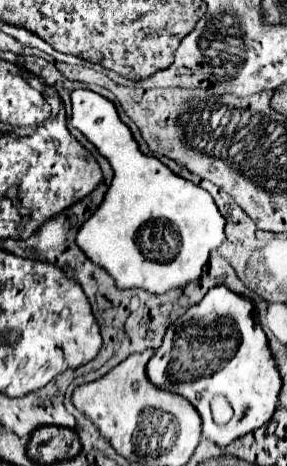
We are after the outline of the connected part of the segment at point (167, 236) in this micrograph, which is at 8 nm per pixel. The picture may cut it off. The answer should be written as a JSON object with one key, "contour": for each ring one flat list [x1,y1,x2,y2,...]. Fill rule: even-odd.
{"contour":[[77,89,71,93,71,103,71,125,79,129,87,137,87,141,91,141,97,147,97,151,111,163,115,171,115,177,105,193,103,203,77,231,75,243,79,245,79,249,95,265,105,269,115,279,119,289,139,287,153,295,161,295,171,289,183,287,191,281,197,281,203,273,203,267,209,261,211,249,217,249,225,241,225,219,219,213,213,197,195,183,175,175,157,157,143,155,139,151,137,141,133,139,131,129,119,119,115,105,103,95,97,95,89,89]]}

